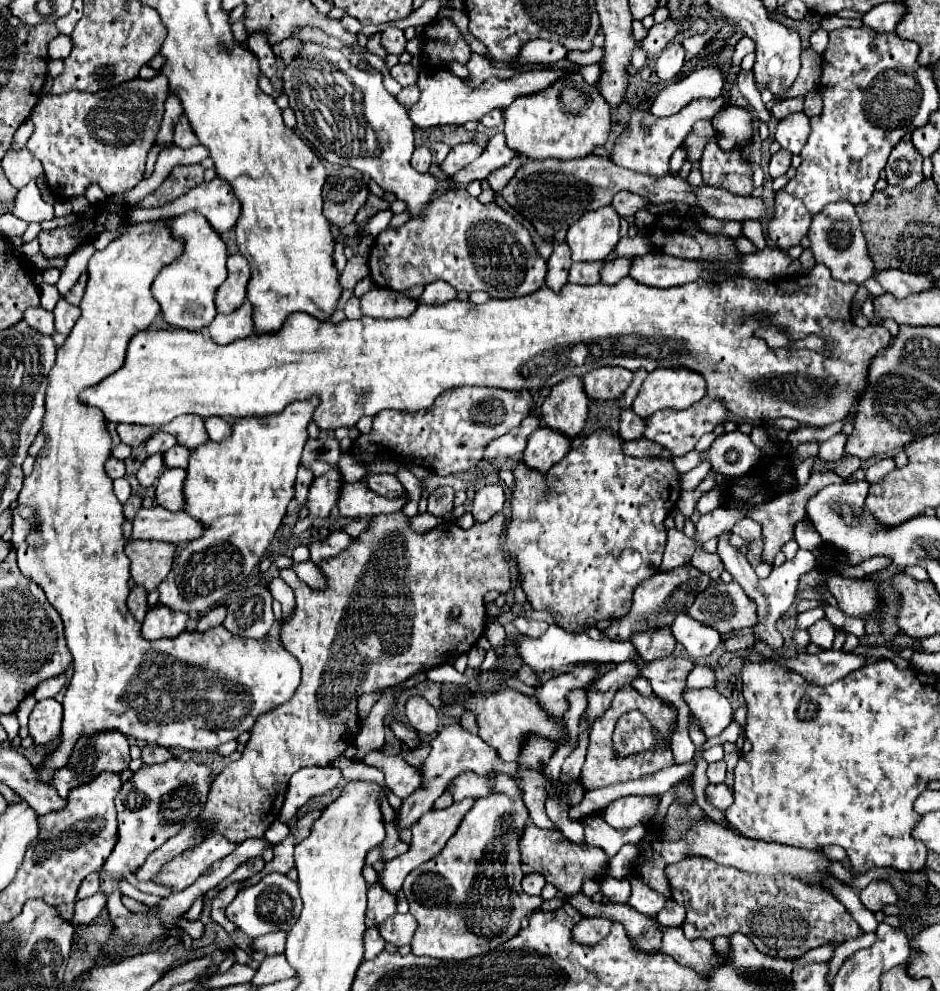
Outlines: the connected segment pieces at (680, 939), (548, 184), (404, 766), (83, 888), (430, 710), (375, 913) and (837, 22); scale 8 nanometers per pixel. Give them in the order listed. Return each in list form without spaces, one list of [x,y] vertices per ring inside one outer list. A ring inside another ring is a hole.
[[[665,926],[665,936],[663,936],[663,946],[661,952],[669,954],[679,962],[681,966],[689,966],[697,972],[711,972],[713,968],[725,964],[723,958],[717,958],[717,952],[713,944],[705,938],[697,940],[687,940],[683,936],[681,928],[667,928]]]
[[[585,156],[581,160],[527,160],[515,176],[503,188],[503,198],[509,206],[513,206],[525,220],[529,220],[543,240],[553,240],[553,236],[579,220],[585,212],[597,210],[601,206],[611,204],[613,196],[621,190],[635,192],[651,200],[653,204],[663,202],[683,202],[687,206],[697,206],[703,214],[723,218],[723,220],[761,220],[763,216],[763,200],[761,198],[743,198],[725,188],[713,186],[697,186],[693,188],[679,176],[645,176],[633,170],[625,170],[609,158],[601,156]],[[735,216],[755,216],[755,218],[735,218]]]
[[[371,752],[363,758],[363,764],[367,766],[377,766],[379,770],[383,770],[385,774],[385,782],[389,784],[389,788],[399,796],[399,798],[407,798],[411,792],[417,790],[417,786],[421,784],[419,778],[419,770],[409,766],[403,758],[399,756],[385,756],[381,752]]]
[[[91,872],[89,876],[85,876],[85,880],[81,882],[79,886],[79,892],[77,892],[77,898],[89,898],[93,896],[93,892],[97,892],[99,888],[99,872]]]
[[[421,696],[409,698],[409,702],[405,706],[405,714],[407,714],[409,724],[423,734],[435,734],[439,728],[437,710],[433,706],[429,706],[429,702]]]
[[[373,884],[369,888],[369,904],[367,904],[367,914],[365,914],[365,924],[367,928],[379,926],[381,920],[389,918],[397,908],[397,896],[385,892],[379,884]]]
[[[823,16],[823,18],[821,18],[821,28],[825,28],[827,32],[837,30],[837,28],[843,28],[843,26],[859,28],[859,26],[861,26],[861,20],[843,20],[843,18],[839,18],[839,16]]]

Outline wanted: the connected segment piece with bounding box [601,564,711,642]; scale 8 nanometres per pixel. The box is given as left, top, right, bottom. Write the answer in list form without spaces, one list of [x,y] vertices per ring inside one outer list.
[[[685,564],[685,566],[679,566],[679,568],[673,568],[673,570],[667,570],[667,572],[657,572],[655,576],[651,576],[649,580],[641,582],[635,592],[633,592],[633,602],[631,602],[631,608],[629,612],[615,620],[609,628],[601,630],[601,634],[607,638],[607,640],[619,640],[619,642],[627,642],[631,640],[631,636],[635,632],[647,632],[647,630],[653,630],[653,628],[665,628],[669,624],[673,624],[675,616],[685,612],[695,596],[699,592],[703,592],[707,586],[709,586],[709,578],[701,572],[697,572],[693,566]]]

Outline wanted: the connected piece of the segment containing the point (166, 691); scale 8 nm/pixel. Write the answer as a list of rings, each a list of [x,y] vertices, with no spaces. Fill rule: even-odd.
[[[163,220],[163,222],[137,222],[137,224],[129,224],[129,226],[125,228],[125,232],[123,232],[121,236],[117,236],[113,242],[109,242],[109,246],[107,246],[105,250],[99,250],[99,252],[95,252],[95,254],[91,256],[89,268],[87,268],[89,280],[87,280],[87,286],[85,286],[83,300],[81,300],[81,304],[79,304],[79,308],[81,308],[81,318],[77,320],[77,324],[75,324],[75,328],[71,330],[71,334],[65,338],[65,344],[57,350],[57,362],[55,362],[55,366],[53,366],[53,370],[51,370],[51,374],[49,374],[49,388],[47,388],[47,400],[45,400],[45,402],[47,402],[47,412],[45,412],[45,418],[43,418],[43,430],[45,430],[47,442],[45,442],[45,446],[41,448],[41,452],[39,452],[37,458],[35,458],[35,468],[33,468],[33,472],[31,472],[31,474],[25,478],[25,482],[23,482],[23,490],[19,492],[19,500],[17,500],[17,510],[15,510],[15,514],[13,514],[13,526],[11,526],[13,538],[11,538],[11,542],[13,542],[13,548],[17,550],[19,570],[21,570],[25,576],[29,576],[33,582],[37,582],[37,584],[45,590],[47,600],[57,608],[57,612],[61,612],[61,618],[63,618],[63,624],[65,624],[67,646],[69,646],[69,650],[71,650],[71,654],[73,654],[73,664],[75,664],[75,674],[73,674],[71,682],[69,682],[67,692],[65,692],[65,698],[63,698],[61,742],[43,758],[41,766],[37,768],[37,780],[39,780],[41,784],[51,784],[53,772],[69,764],[71,752],[73,752],[75,742],[77,742],[79,738],[83,738],[83,736],[85,736],[85,738],[93,738],[95,734],[101,734],[101,732],[113,732],[113,730],[115,730],[115,732],[121,732],[121,734],[125,734],[125,736],[133,736],[135,740],[143,740],[143,742],[157,744],[157,746],[165,746],[165,748],[179,746],[179,748],[195,750],[195,752],[199,752],[199,750],[215,750],[219,744],[225,744],[225,742],[229,742],[229,740],[235,740],[241,732],[251,730],[251,726],[255,724],[255,720],[257,720],[259,714],[265,714],[265,712],[273,710],[275,706],[287,702],[287,700],[293,696],[293,690],[297,688],[299,676],[301,676],[301,666],[297,664],[297,660],[293,660],[293,656],[289,656],[289,654],[285,652],[285,648],[281,648],[281,640],[279,640],[279,626],[281,626],[281,622],[277,622],[277,624],[271,628],[271,642],[233,636],[229,630],[225,630],[225,626],[217,626],[217,628],[211,628],[211,630],[205,630],[205,632],[199,632],[199,630],[195,630],[195,632],[181,632],[181,634],[175,636],[175,638],[145,640],[145,638],[141,636],[141,624],[131,616],[131,612],[129,612],[129,608],[127,608],[127,596],[129,596],[129,558],[127,558],[125,552],[123,552],[123,548],[125,548],[125,540],[123,540],[123,520],[125,520],[125,516],[123,516],[121,502],[119,502],[117,496],[113,494],[113,480],[109,480],[109,478],[105,476],[105,468],[103,468],[105,460],[111,456],[111,436],[109,436],[109,432],[105,430],[105,420],[103,420],[103,416],[101,416],[101,410],[83,406],[83,404],[79,402],[77,394],[79,394],[83,388],[87,388],[87,386],[99,384],[99,382],[101,382],[103,378],[107,378],[111,372],[115,372],[117,368],[121,368],[123,362],[125,362],[125,348],[127,348],[131,336],[137,334],[139,330],[147,330],[149,324],[151,324],[151,322],[155,320],[155,316],[159,314],[161,308],[159,308],[157,300],[155,300],[153,294],[151,294],[151,284],[153,284],[155,276],[157,276],[167,264],[171,264],[173,260],[177,260],[177,258],[181,256],[181,252],[183,252],[183,242],[177,240],[165,224],[167,224],[165,220]],[[185,664],[197,666],[197,668],[199,668],[197,674],[195,674],[195,676],[189,674],[189,678],[185,678],[185,676],[183,676]],[[151,672],[159,672],[159,674],[163,674],[163,676],[169,676],[167,672],[175,672],[175,674],[167,678],[169,684],[167,684],[167,688],[165,688],[163,684],[161,684],[161,686],[151,684],[151,678],[153,678],[153,676],[159,676],[159,674],[151,674]],[[165,696],[167,696],[167,700],[169,700],[169,696],[175,696],[173,706],[171,706],[169,702],[165,702]],[[179,696],[183,696],[183,700],[185,700],[185,714],[183,714],[183,716],[179,716],[181,712],[175,712],[175,708],[179,708]]]

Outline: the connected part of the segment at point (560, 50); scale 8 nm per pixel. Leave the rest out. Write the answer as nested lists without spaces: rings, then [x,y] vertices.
[[[533,40],[533,42],[525,44],[525,48],[521,48],[521,52],[511,68],[521,70],[521,68],[529,68],[533,64],[549,66],[563,58],[565,58],[565,48],[561,44],[549,42],[549,40]]]

